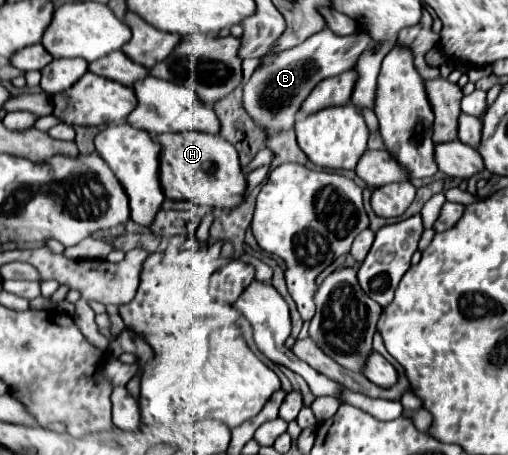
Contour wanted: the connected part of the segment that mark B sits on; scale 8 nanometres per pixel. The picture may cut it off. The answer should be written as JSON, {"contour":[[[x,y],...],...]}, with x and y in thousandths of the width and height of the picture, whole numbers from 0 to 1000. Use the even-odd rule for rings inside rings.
{"contour":[[[642,62],[614,75],[606,88],[598,88],[579,105],[524,123],[500,154],[496,171],[480,185],[480,211],[476,211],[480,242],[528,295],[571,286],[579,277],[583,246],[591,242],[606,207],[618,198],[618,189],[638,171],[665,167],[689,154],[697,145],[701,123],[709,123],[724,97],[728,84],[720,84],[717,75],[665,79]]]}

